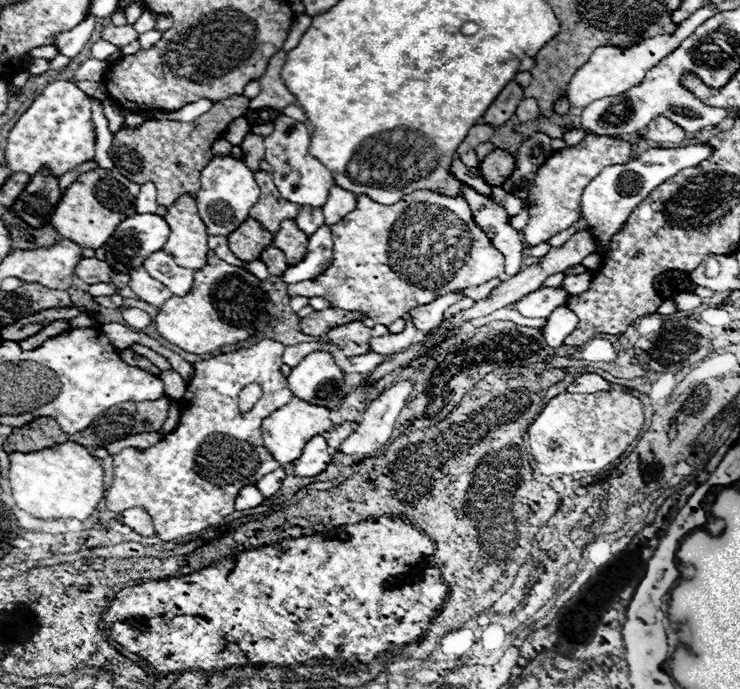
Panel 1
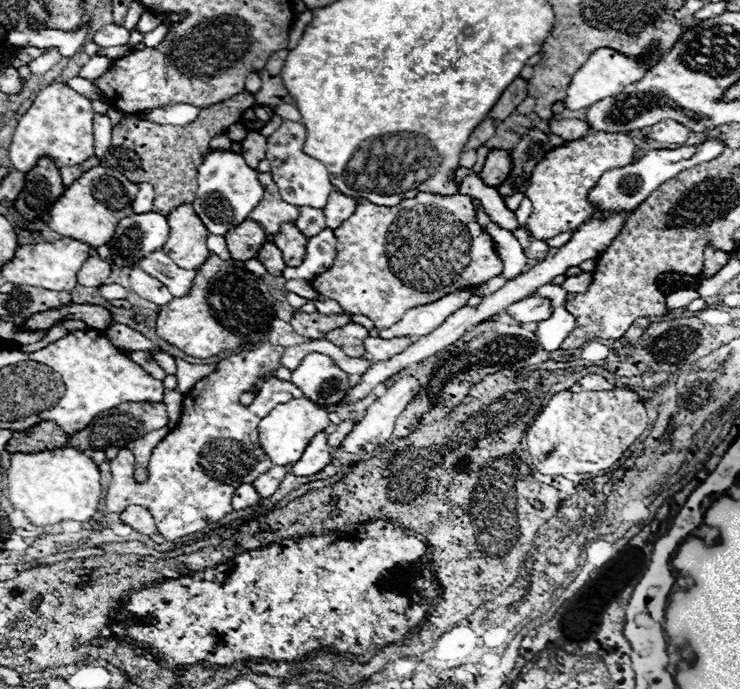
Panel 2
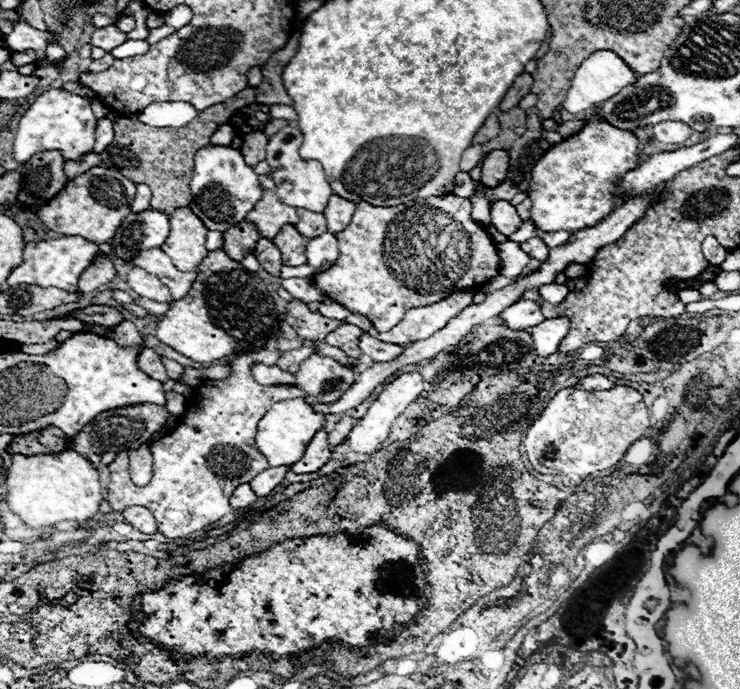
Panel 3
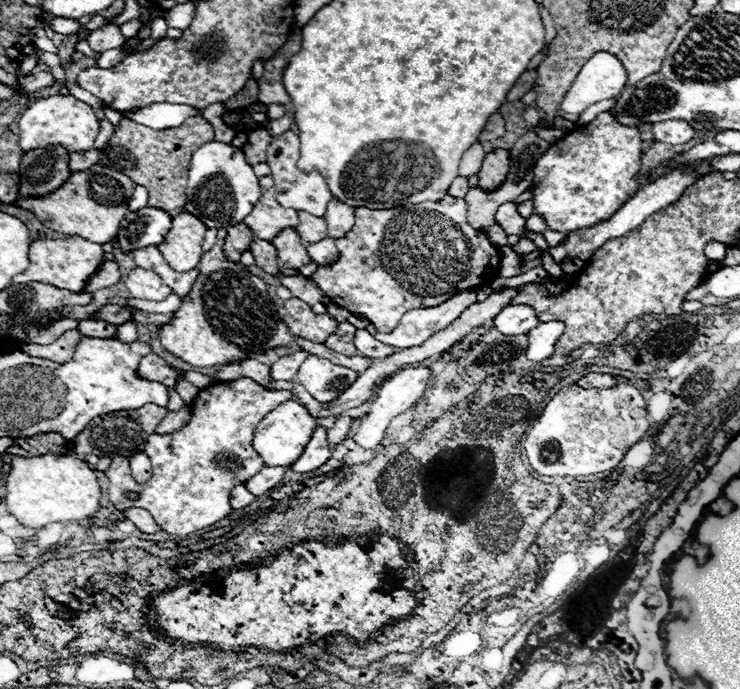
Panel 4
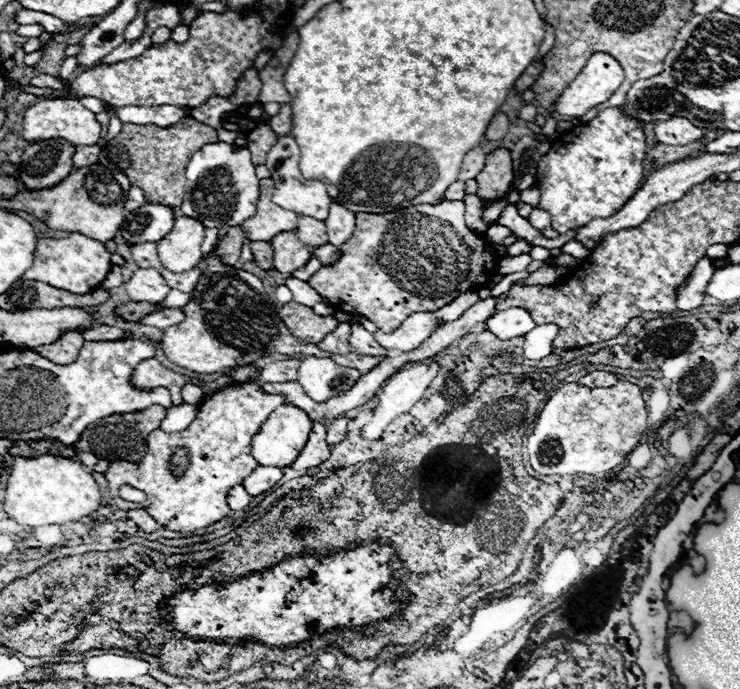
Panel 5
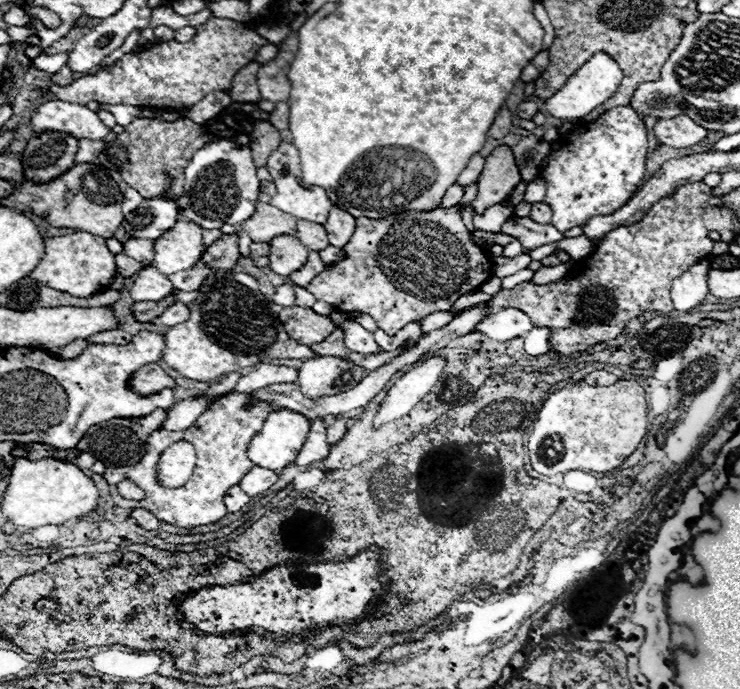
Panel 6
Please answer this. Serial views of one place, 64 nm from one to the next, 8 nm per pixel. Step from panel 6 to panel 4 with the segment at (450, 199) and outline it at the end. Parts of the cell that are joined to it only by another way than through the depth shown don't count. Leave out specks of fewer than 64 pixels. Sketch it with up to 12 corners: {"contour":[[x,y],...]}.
{"contour":[[462,176],[450,184],[448,194],[464,198],[468,192],[468,180]]}

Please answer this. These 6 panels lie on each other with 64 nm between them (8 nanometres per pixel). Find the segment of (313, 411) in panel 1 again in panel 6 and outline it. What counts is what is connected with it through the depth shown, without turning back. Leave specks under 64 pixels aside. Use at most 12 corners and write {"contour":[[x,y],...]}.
{"contour":[[272,412],[252,438],[248,458],[280,470],[294,462],[306,416]]}

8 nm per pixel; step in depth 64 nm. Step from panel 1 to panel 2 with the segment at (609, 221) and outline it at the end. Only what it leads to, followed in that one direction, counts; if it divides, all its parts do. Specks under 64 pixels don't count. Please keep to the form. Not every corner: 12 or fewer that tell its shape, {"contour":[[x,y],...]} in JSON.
{"contour":[[718,138],[650,150],[604,172],[590,200],[600,216],[632,210],[682,170],[716,158]]}

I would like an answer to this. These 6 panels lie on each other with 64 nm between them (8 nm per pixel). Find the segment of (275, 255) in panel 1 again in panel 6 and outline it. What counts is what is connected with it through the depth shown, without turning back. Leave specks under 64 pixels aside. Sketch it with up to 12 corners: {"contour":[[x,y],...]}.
{"contour":[[252,244],[250,260],[256,266],[268,266],[270,246]]}

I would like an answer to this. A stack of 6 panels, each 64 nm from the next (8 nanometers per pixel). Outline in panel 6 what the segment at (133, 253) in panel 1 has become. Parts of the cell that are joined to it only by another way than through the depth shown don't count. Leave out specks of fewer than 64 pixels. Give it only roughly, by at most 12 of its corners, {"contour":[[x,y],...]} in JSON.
{"contour":[[148,198],[124,216],[134,238],[156,240],[176,224],[178,204]]}

